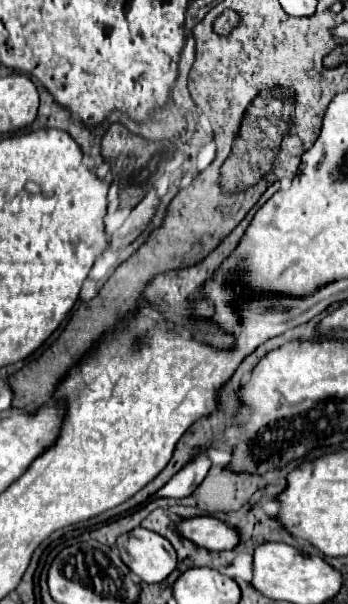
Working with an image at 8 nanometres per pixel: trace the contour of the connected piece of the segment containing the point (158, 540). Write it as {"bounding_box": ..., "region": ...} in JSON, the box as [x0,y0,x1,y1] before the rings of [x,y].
{"bounding_box":[118,527,178,585],"region":[[[136,527],[136,529],[132,529],[130,533],[122,535],[122,537],[118,539],[118,543],[120,543],[120,557],[122,557],[122,561],[124,561],[142,581],[146,581],[146,583],[150,583],[150,585],[152,585],[152,583],[162,583],[162,581],[176,569],[178,557],[176,557],[176,553],[170,553],[170,551],[166,549],[166,545],[164,545],[164,543],[170,543],[170,541],[164,539],[162,535],[154,533],[154,531]]]}

